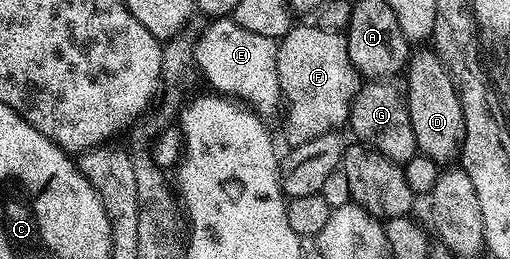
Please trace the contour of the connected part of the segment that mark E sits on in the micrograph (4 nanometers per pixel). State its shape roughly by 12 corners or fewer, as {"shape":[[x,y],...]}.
{"shape":[[214,19],[193,42],[213,92],[279,116],[275,38]]}

